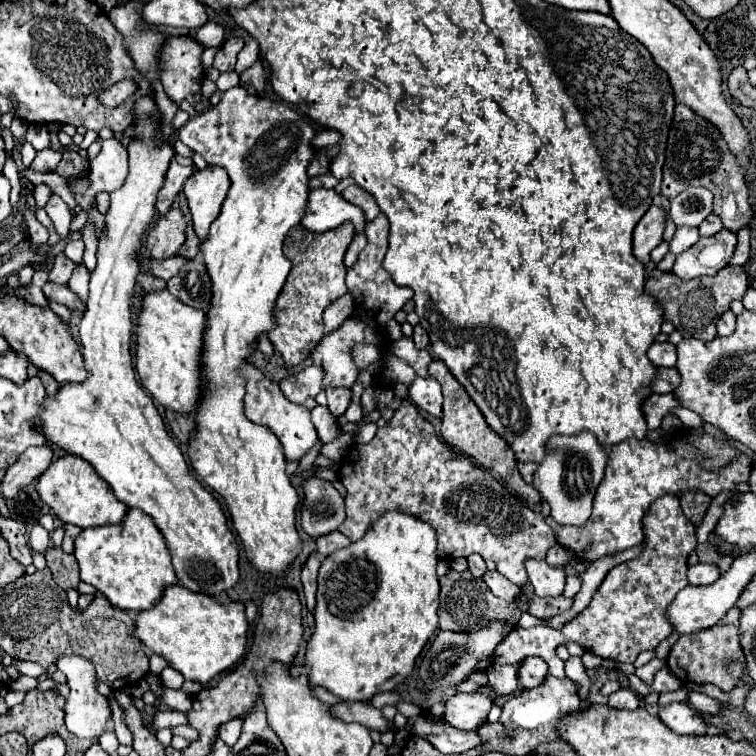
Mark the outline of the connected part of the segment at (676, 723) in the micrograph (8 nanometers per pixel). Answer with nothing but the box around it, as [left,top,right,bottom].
[656,702,706,736]

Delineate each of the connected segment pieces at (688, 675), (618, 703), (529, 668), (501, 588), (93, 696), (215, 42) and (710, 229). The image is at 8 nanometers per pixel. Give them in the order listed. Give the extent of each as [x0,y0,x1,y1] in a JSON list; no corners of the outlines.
[[668,608,746,692],[608,688,640,710],[518,658,548,688],[482,570,520,602],[56,656,110,738],[190,22,224,48],[698,214,722,236]]

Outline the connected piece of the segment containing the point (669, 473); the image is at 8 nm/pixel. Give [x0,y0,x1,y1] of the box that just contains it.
[558,436,752,562]

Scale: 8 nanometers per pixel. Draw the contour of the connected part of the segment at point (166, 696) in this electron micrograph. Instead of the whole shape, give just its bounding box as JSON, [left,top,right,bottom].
[162,688,192,712]

